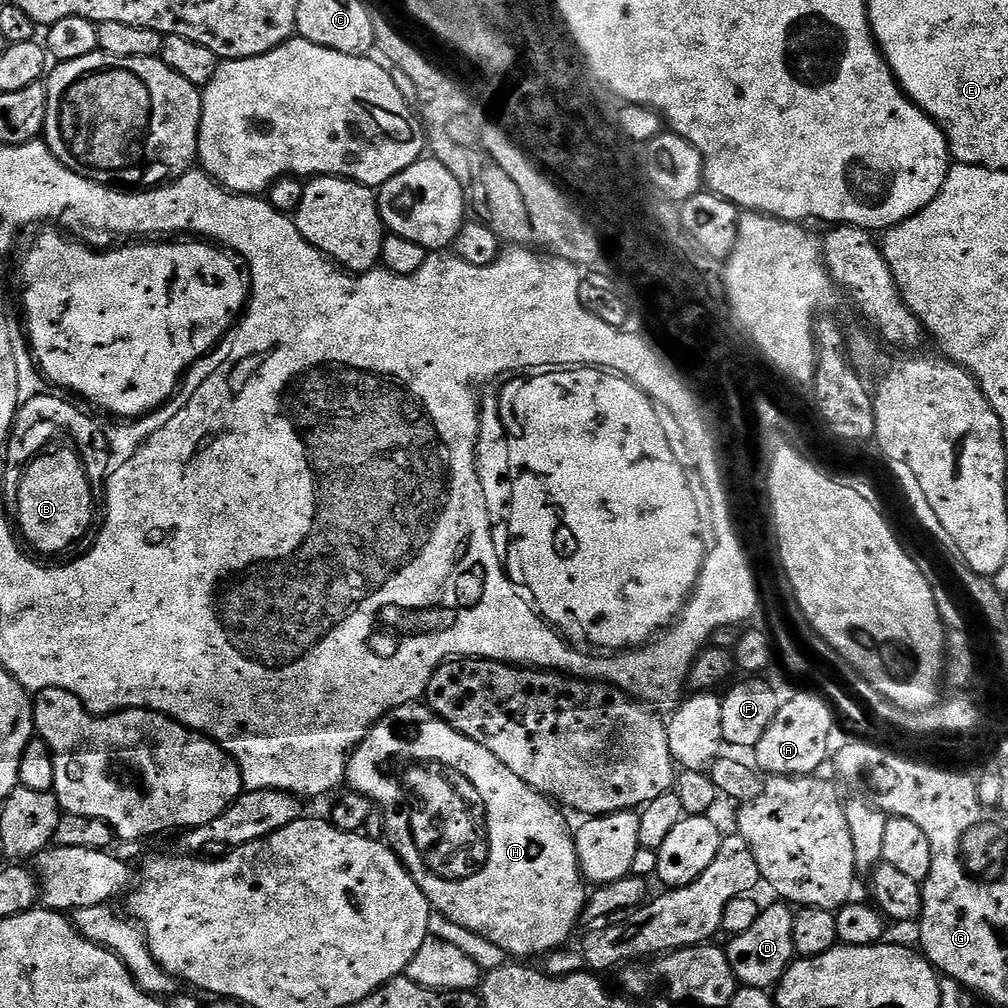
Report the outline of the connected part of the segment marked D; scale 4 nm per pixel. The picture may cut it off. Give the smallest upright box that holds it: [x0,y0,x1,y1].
[726,902,796,989]

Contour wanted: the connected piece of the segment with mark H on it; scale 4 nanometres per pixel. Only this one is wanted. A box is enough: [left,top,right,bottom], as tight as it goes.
[378,703,590,958]

